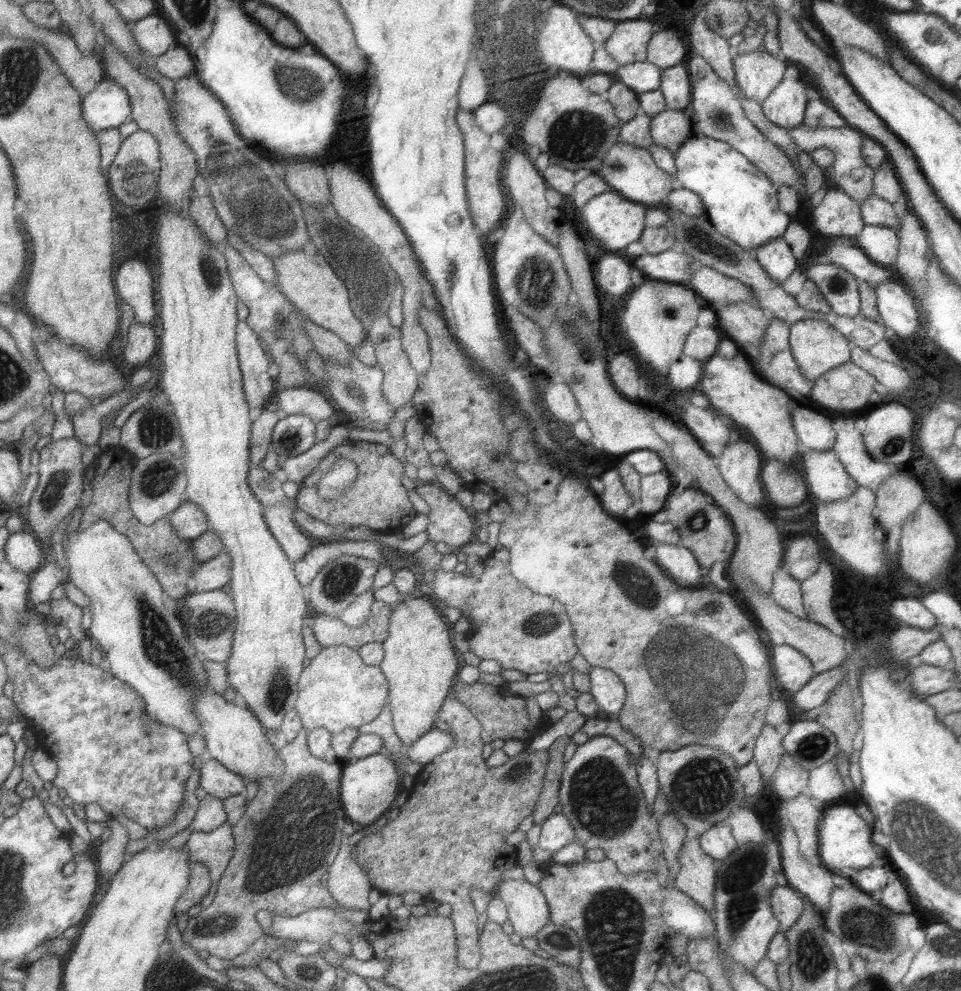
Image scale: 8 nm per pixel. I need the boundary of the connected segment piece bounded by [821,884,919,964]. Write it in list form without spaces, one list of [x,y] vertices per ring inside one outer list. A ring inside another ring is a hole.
[[[839,884],[831,892],[829,908],[821,918],[823,918],[825,930],[833,932],[843,942],[849,956],[861,956],[865,962],[881,960],[889,964],[909,946],[909,940],[907,940],[909,930],[919,928],[919,920],[913,914],[901,914],[901,916],[891,914],[889,910],[879,906],[875,900],[871,900],[871,896],[859,890],[855,884],[849,888]]]

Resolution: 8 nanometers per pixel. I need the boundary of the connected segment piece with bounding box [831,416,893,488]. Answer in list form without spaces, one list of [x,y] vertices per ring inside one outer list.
[[[843,418],[843,428],[837,432],[835,446],[831,448],[845,472],[855,480],[857,488],[871,488],[873,484],[883,484],[891,476],[891,466],[873,460],[867,450],[863,436],[855,430],[853,418]]]

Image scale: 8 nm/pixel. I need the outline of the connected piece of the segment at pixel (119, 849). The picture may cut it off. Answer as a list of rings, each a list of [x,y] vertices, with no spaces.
[[[107,818],[105,826],[109,826],[111,834],[105,842],[101,842],[97,850],[97,878],[101,880],[109,876],[115,876],[121,864],[129,858],[125,854],[125,846],[129,842],[129,830],[125,830],[115,818]]]

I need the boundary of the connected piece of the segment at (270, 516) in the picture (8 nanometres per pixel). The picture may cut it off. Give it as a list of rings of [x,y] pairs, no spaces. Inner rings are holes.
[[[285,504],[267,506],[263,510],[263,520],[273,538],[277,540],[277,544],[281,546],[281,550],[285,552],[285,556],[291,560],[291,564],[303,560],[303,556],[311,550],[309,546],[311,538],[301,532],[299,524],[293,520],[293,512],[289,510],[289,506]]]

